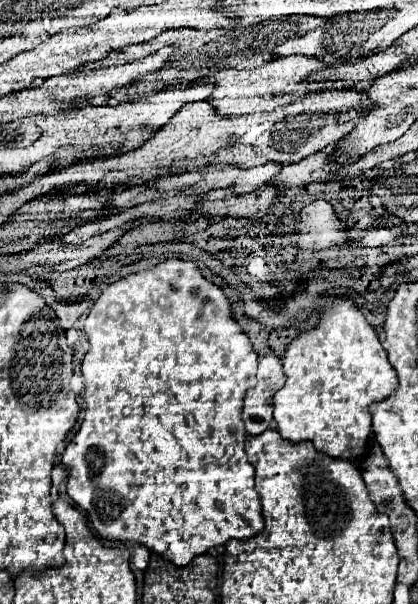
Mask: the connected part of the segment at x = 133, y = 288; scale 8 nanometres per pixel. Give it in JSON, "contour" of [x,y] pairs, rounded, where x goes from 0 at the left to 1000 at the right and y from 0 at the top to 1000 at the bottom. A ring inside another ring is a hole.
{"contour":[[[421,425],[392,429],[344,449],[311,452],[297,462],[263,469],[220,505],[206,525],[201,548],[215,568],[215,578],[196,594],[206,677],[187,717],[158,737],[148,770],[163,780],[163,820],[206,846],[230,882],[249,892],[340,899],[397,929],[411,929],[416,935],[450,935],[469,919],[483,919],[498,909],[541,899],[545,892],[589,892],[622,882],[632,876],[632,859],[622,849],[622,823],[608,810],[608,773],[598,770],[584,747],[589,714],[574,690],[584,651],[593,647],[593,641],[612,637],[617,588],[603,578],[603,568],[579,548],[569,528],[555,525],[555,498],[545,495],[536,478],[498,465],[464,432]]]}

